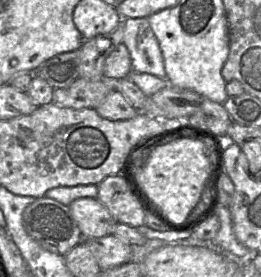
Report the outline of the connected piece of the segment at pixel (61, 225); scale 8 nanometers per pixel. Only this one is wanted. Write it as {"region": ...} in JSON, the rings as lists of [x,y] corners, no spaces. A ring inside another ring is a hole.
{"region":[[[45,196],[25,208],[23,224],[26,232],[44,249],[62,256],[83,238],[69,207]]]}

